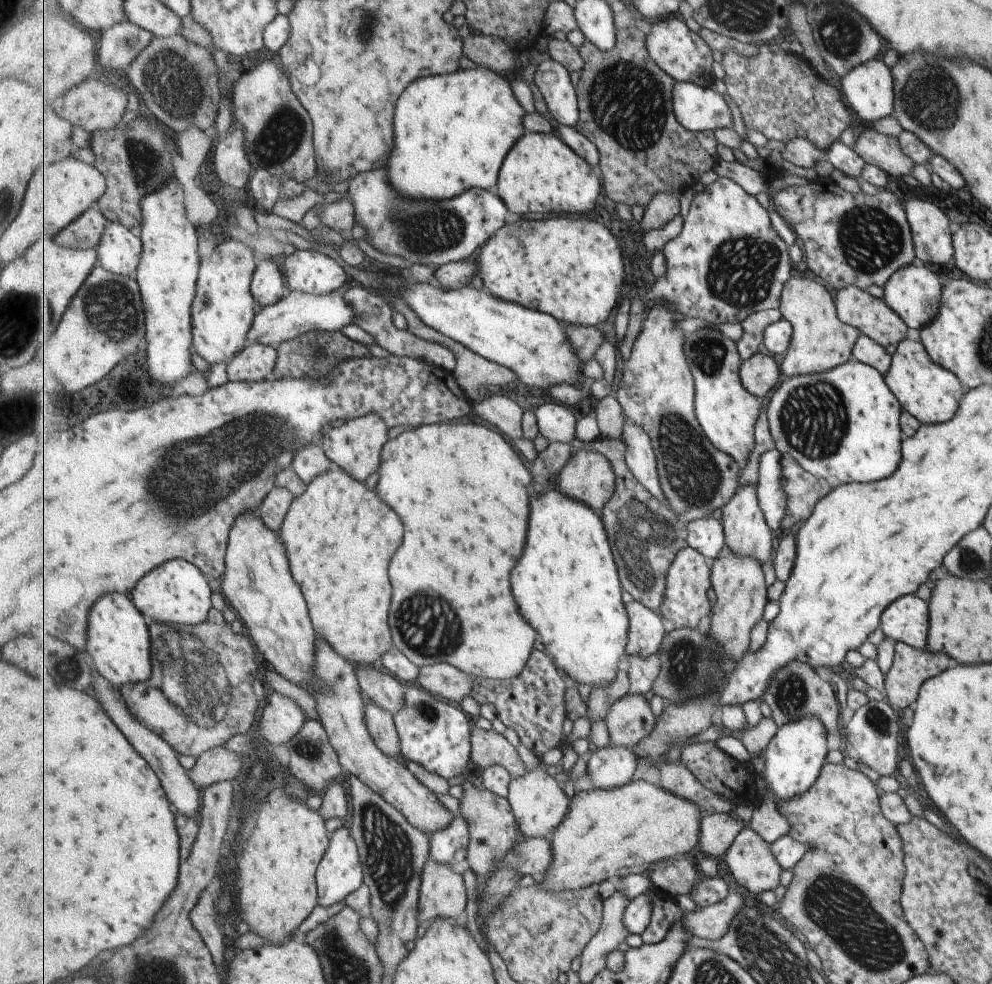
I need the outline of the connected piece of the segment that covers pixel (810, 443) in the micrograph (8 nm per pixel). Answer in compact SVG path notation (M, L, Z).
M850 358L825 373L784 377L766 402L775 449L791 454L809 474L817 478L835 478L841 484L871 482L891 474L899 462L899 440L903 438L899 414L902 409L887 388L884 376L872 366Z

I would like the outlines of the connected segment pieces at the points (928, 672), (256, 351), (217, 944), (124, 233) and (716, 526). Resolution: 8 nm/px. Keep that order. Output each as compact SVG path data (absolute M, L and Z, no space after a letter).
M904 642L893 643L894 652L891 666L887 673L882 675L883 688L885 690L885 700L890 707L900 713L903 708L915 702L919 686L929 680L932 676L937 676L945 668L953 668L957 662L953 662L947 654L937 654L927 650L917 650L912 646L907 646Z
M266 344L246 346L228 361L227 378L231 381L255 382L272 377L279 350Z
M205 890L201 894L201 900L197 902L197 906L191 910L191 922L197 928L197 932L201 934L205 946L211 952L213 964L219 965L225 958L223 954L222 935L218 930L218 925L214 921L214 899Z
M109 222L99 245L99 264L115 274L135 276L143 257L142 238L135 236L124 223Z
M712 517L690 521L688 523L688 541L690 546L695 550L700 550L701 554L704 554L710 563L716 561L721 556L721 550L726 547L723 523Z

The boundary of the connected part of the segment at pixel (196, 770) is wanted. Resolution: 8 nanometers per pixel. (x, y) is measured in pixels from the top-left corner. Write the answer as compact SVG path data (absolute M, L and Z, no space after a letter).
M225 746L213 747L198 756L195 766L189 770L189 776L196 782L197 788L209 788L221 781L234 782L235 776L243 768L241 756L227 750Z

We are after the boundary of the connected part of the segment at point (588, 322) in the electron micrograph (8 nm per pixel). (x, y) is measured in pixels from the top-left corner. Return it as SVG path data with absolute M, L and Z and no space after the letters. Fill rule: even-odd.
M557 216L549 220L521 220L506 224L475 256L484 289L493 296L538 310L572 325L597 326L607 322L619 304L625 284L625 258L619 240L597 220Z

